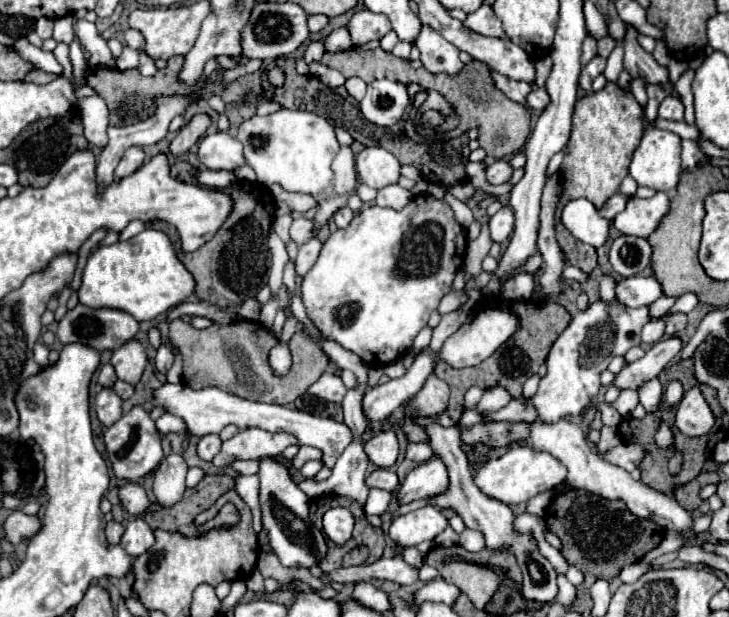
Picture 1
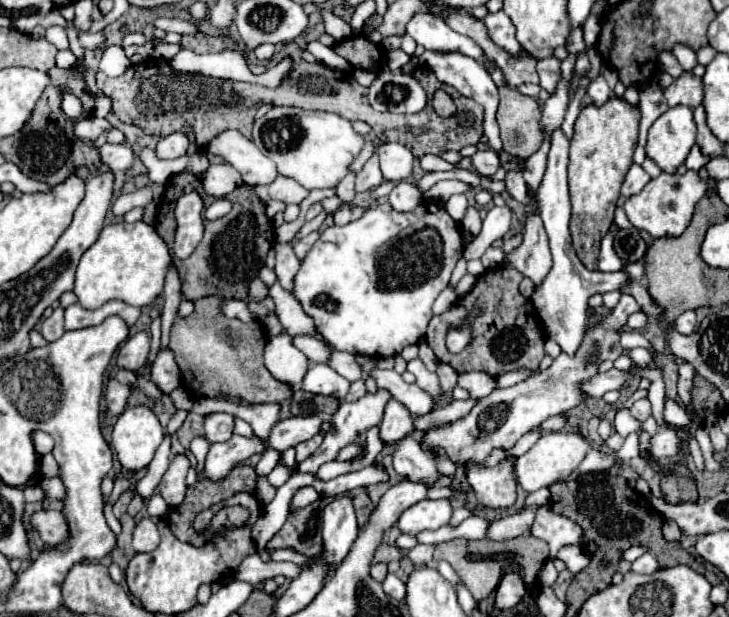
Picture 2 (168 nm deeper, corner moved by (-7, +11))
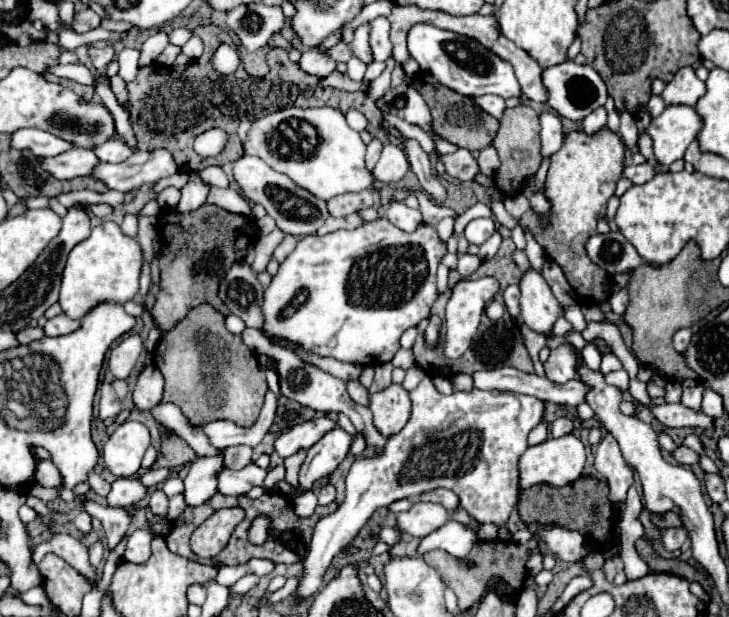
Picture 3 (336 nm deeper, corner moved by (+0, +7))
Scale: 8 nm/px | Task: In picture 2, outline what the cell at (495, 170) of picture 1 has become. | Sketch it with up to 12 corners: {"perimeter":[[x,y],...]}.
{"perimeter":[[478,151],[472,165],[482,175],[500,169],[500,157],[494,151]]}

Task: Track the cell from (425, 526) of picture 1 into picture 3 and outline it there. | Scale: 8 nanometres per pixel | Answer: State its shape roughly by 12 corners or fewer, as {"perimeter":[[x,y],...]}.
{"perimeter":[[417,501],[397,515],[411,537],[427,537],[451,515],[441,505]]}

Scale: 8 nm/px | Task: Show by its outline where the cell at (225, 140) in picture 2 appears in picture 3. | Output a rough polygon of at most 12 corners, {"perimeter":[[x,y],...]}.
{"perimeter":[[259,157],[235,161],[241,195],[277,229],[313,235],[327,203]]}

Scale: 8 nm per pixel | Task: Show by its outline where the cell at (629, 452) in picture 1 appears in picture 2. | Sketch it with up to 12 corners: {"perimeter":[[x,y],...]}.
{"perimeter":[[660,429],[650,439],[648,455],[676,457],[680,439],[674,429]]}

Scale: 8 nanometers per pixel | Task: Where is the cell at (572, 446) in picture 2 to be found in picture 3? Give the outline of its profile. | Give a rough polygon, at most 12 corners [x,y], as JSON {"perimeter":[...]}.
{"perimeter":[[575,435],[529,447],[521,489],[577,481],[585,447]]}

